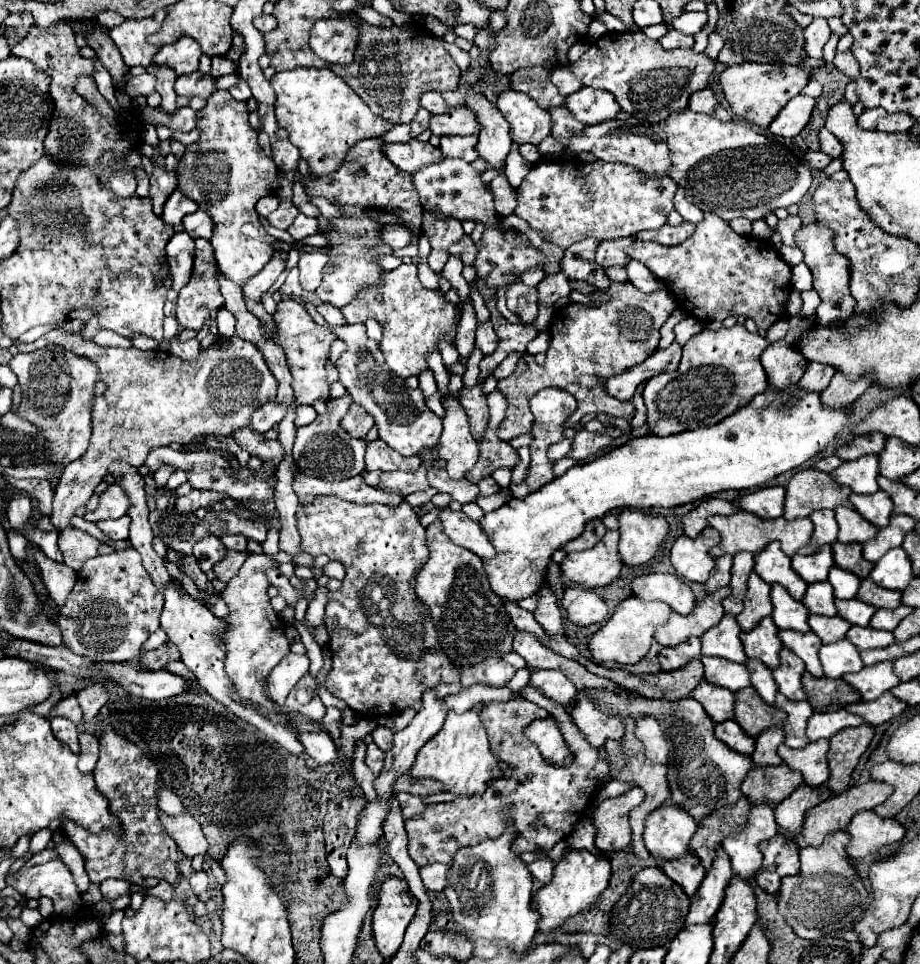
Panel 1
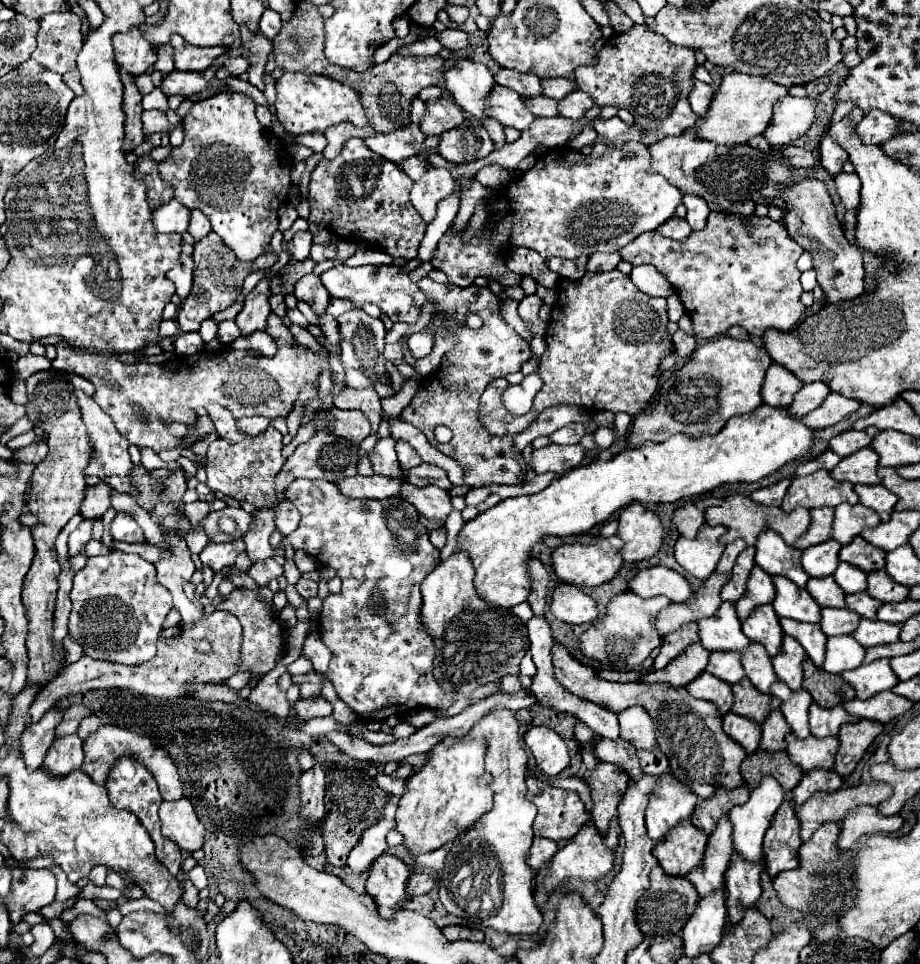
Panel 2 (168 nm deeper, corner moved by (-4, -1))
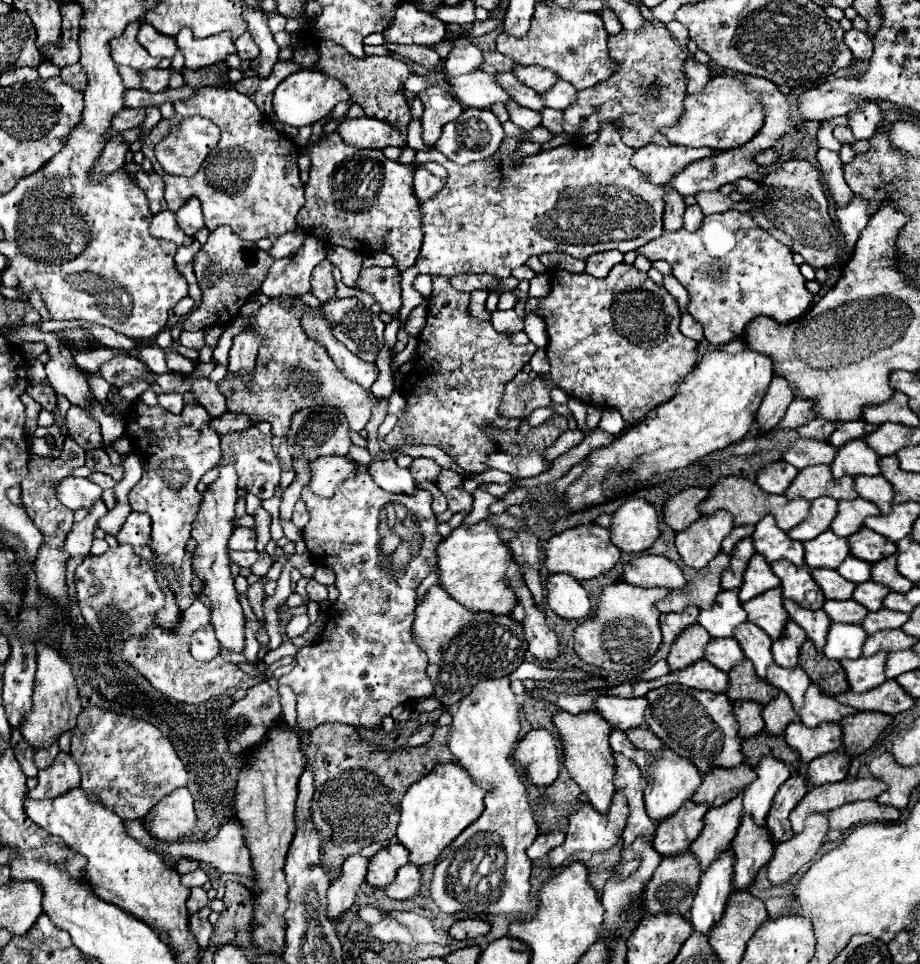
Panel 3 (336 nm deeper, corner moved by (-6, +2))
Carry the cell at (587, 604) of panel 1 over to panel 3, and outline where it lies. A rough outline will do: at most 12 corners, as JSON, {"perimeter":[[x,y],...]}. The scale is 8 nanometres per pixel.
{"perimeter":[[568,573],[546,581],[548,607],[564,619],[590,615],[586,589]]}

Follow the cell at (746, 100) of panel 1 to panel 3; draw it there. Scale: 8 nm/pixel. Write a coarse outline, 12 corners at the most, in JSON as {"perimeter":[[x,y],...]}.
{"perimeter":[[740,77],[686,95],[670,145],[726,151],[760,131]]}

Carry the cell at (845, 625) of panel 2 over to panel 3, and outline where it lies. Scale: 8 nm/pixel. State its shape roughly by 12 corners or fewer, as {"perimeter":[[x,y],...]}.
{"perimeter":[[854,599],[826,601],[822,609],[836,623],[860,625],[868,609]]}

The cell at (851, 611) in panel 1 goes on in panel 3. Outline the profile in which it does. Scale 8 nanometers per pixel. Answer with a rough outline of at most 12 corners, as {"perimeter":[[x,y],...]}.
{"perimeter":[[876,581],[856,585],[852,599],[868,611],[882,609],[890,591]]}

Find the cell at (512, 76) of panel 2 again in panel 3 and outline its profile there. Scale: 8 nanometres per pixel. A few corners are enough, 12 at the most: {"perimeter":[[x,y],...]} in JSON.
{"perimeter":[[484,51],[480,69],[494,75],[512,71],[514,59]]}

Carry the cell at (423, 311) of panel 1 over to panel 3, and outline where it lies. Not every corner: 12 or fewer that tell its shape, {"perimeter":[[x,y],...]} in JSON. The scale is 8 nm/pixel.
{"perimeter":[[396,267],[360,271],[358,289],[374,297],[382,311],[402,307]]}

